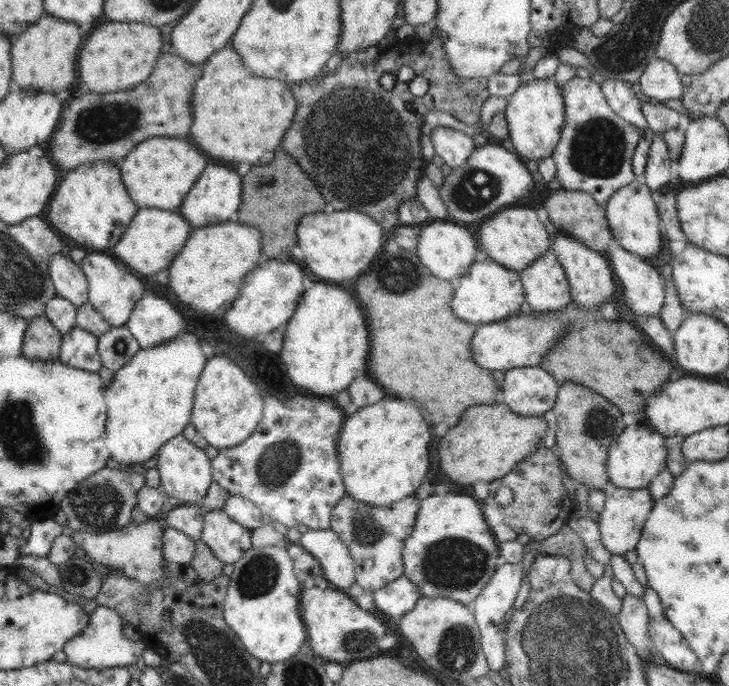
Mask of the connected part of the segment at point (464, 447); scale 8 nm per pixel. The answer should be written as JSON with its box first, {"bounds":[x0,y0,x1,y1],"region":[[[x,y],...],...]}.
{"bounds":[438,404,548,488],"region":[[[506,404],[473,405],[462,418],[438,440],[438,466],[458,488],[478,481],[492,483],[508,474],[514,465],[536,449],[544,447],[542,438],[548,430],[544,417],[522,417],[512,413]]]}

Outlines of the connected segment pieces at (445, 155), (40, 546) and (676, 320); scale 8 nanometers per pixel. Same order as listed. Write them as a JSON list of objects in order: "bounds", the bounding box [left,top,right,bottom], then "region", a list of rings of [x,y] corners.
[{"bounds":[431,126,475,169],"region":[[[455,126],[436,127],[431,132],[434,151],[452,169],[462,166],[475,150],[472,136],[460,132]]]},{"bounds":[19,518,62,557],"region":[[[45,518],[31,522],[31,534],[27,542],[19,546],[20,555],[46,557],[50,552],[53,540],[62,534],[62,521],[56,518]]]},{"bounds":[658,263,691,336],"region":[[[668,263],[665,265],[662,275],[666,278],[665,299],[658,316],[662,319],[667,331],[673,336],[673,332],[676,332],[676,329],[691,315],[691,312],[682,306],[678,298]]]}]

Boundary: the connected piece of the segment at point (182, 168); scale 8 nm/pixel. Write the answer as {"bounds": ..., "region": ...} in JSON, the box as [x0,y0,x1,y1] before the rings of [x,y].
{"bounds":[118,137,206,211],"region":[[[153,137],[137,144],[118,163],[122,182],[138,208],[177,211],[184,197],[206,168],[206,156],[200,154],[187,138]]]}

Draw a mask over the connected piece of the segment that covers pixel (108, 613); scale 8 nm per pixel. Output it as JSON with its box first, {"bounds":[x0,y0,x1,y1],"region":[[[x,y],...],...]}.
{"bounds":[63,606,144,669],"region":[[[105,606],[97,607],[89,614],[88,626],[82,630],[82,634],[76,634],[63,646],[67,661],[80,668],[92,669],[127,667],[136,663],[140,658],[139,654],[142,654],[144,650],[144,646],[140,645],[140,650],[138,650],[137,645],[122,634],[124,622],[115,610]]]}

